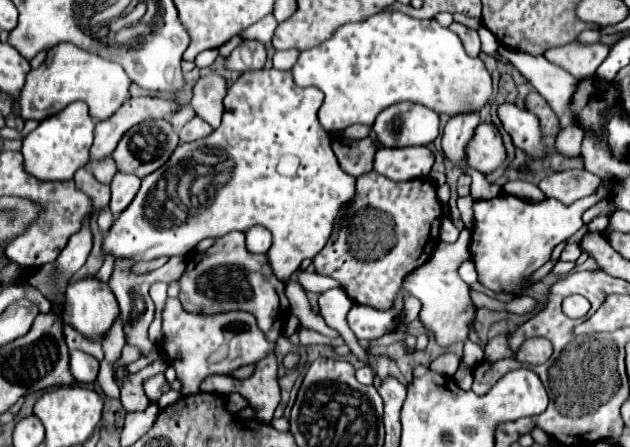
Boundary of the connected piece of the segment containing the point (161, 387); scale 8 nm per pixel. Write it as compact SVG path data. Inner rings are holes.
M159 373L158 376L152 376L148 380L144 380L144 392L148 396L150 402L156 402L160 398L162 392L166 392L170 386L166 382L164 373Z

